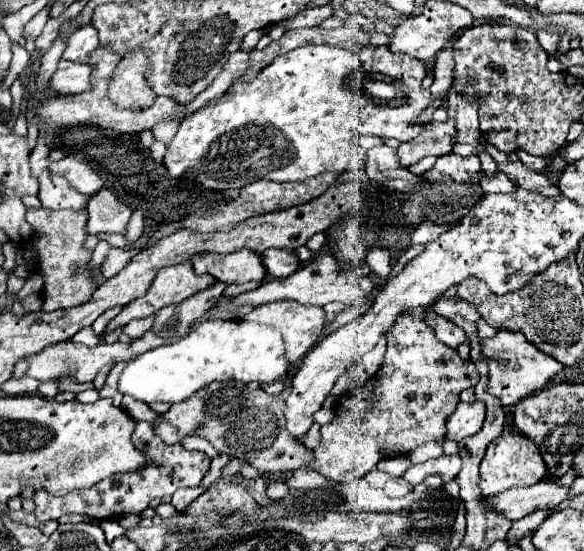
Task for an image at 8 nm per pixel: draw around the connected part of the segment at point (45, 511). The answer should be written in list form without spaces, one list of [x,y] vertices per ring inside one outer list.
[[[135,421],[135,431],[133,431],[131,439],[133,439],[133,445],[147,457],[149,463],[145,467],[141,467],[135,473],[111,475],[89,489],[75,489],[67,495],[51,495],[45,489],[37,489],[33,493],[37,519],[41,523],[45,523],[49,519],[59,519],[61,515],[67,515],[67,513],[89,515],[99,521],[119,519],[123,515],[139,515],[155,499],[173,495],[181,487],[199,487],[201,485],[201,479],[209,469],[209,457],[205,453],[189,451],[181,443],[177,443],[177,445],[163,443],[163,439],[159,435],[155,435],[151,423],[147,423],[147,421]]]

